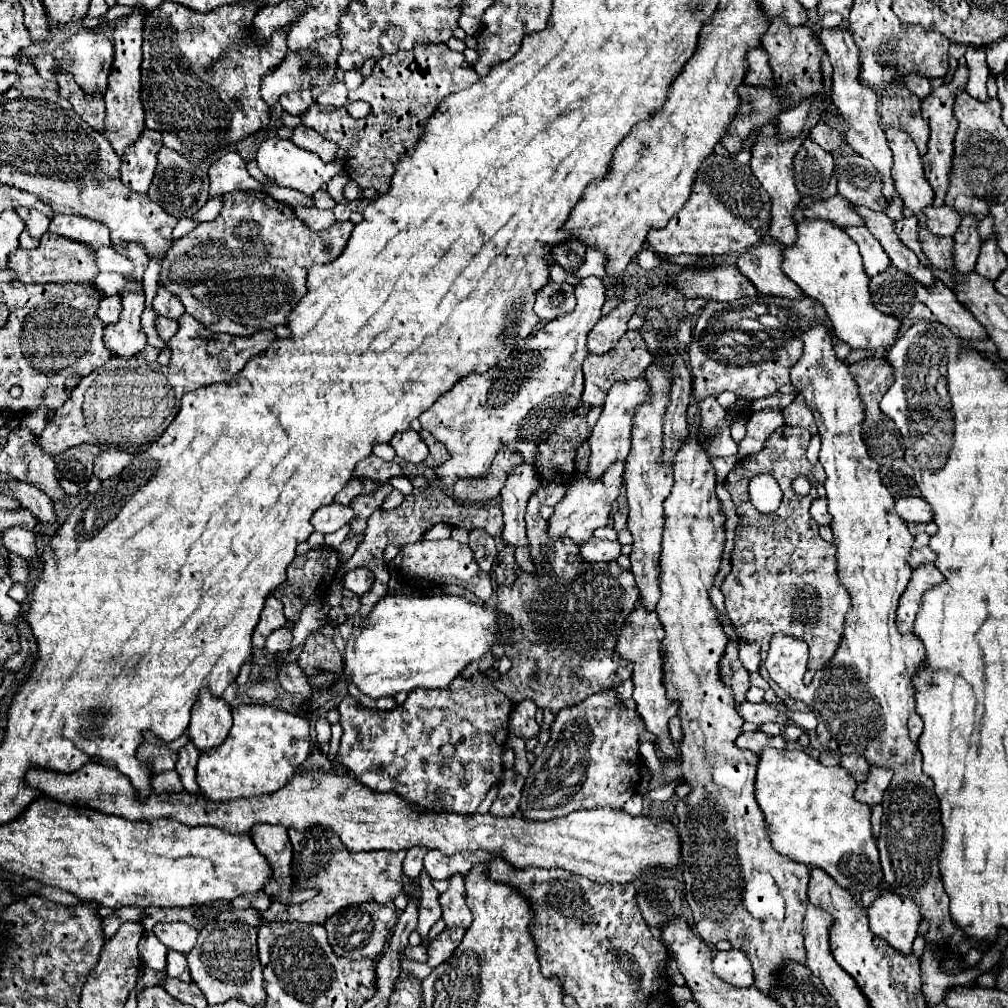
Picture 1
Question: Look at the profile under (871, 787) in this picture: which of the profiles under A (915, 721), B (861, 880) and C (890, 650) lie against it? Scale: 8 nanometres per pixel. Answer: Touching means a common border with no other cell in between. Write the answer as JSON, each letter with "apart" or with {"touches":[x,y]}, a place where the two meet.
{"A":"apart","B":{"touches":[859,800]},"C":{"touches":[890,779]}}

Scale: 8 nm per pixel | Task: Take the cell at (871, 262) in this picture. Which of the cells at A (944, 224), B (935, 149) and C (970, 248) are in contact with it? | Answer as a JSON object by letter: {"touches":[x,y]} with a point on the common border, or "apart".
{"A":"apart","B":"apart","C":"apart"}

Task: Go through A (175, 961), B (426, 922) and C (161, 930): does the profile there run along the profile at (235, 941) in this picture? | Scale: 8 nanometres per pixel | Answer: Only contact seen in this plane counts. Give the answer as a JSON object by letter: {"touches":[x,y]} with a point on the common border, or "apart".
{"A":{"touches":[188,967]},"B":"apart","C":{"touches":[195,942]}}

